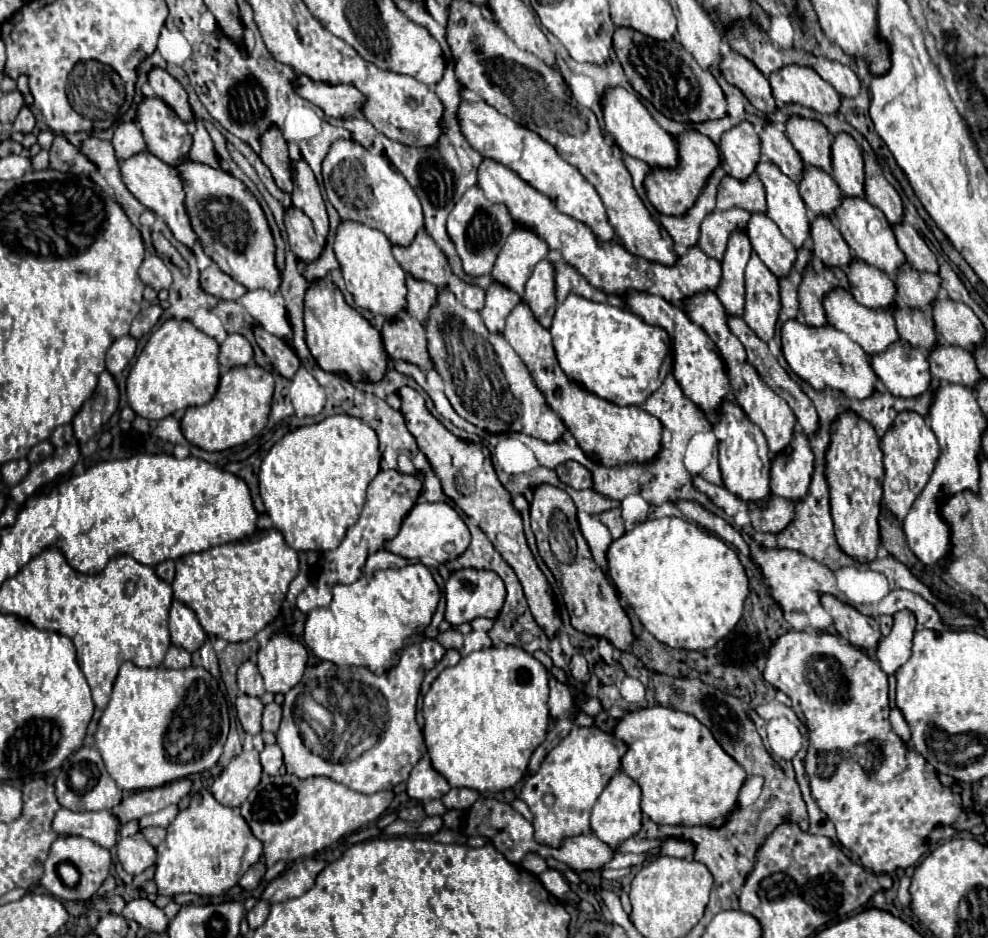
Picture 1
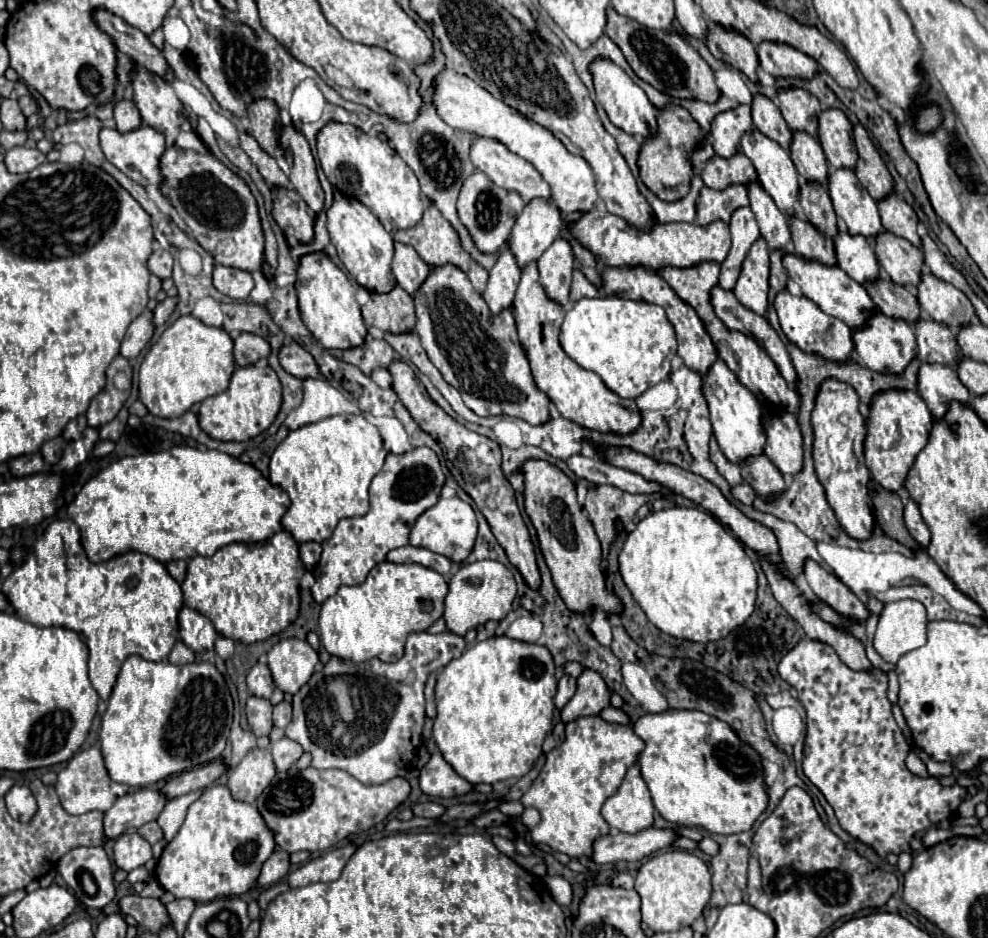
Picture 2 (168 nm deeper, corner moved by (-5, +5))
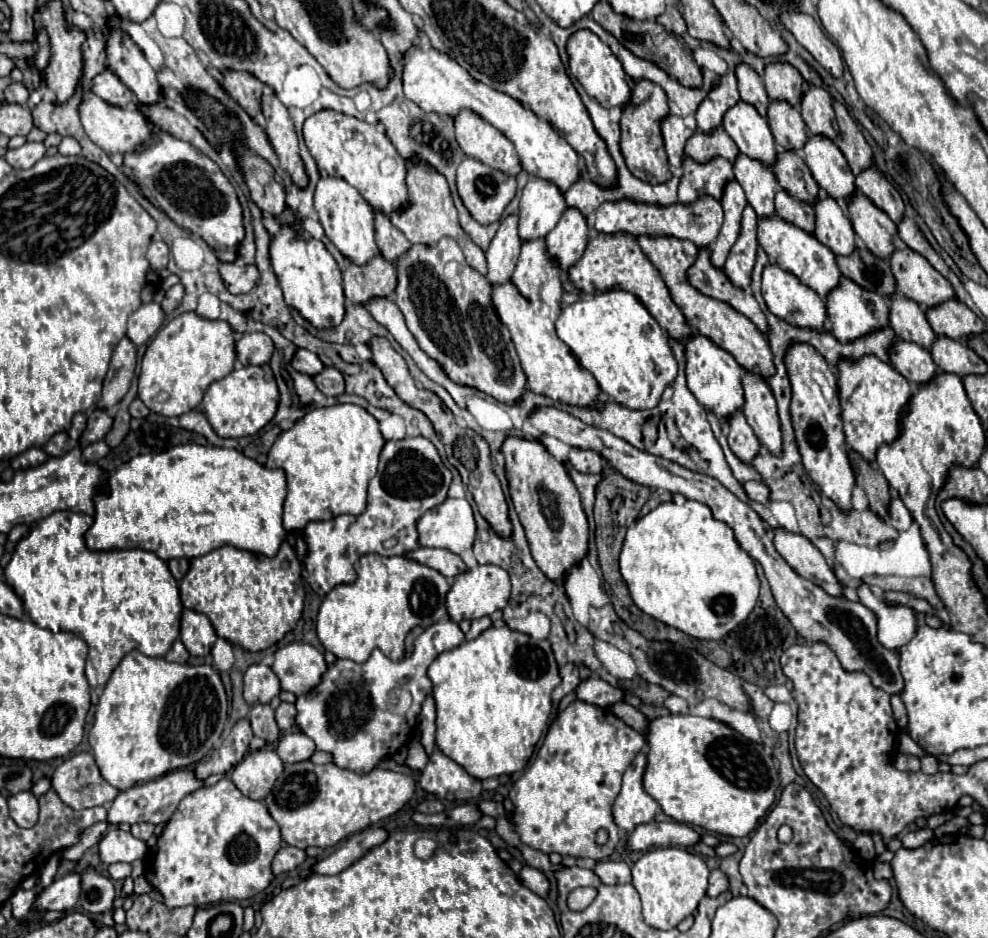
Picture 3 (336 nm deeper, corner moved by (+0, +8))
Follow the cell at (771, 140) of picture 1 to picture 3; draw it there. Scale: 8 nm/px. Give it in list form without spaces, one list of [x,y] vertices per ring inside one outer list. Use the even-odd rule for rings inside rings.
[[[740,64],[736,68],[736,78],[738,78],[738,90],[740,90],[740,98],[746,104],[752,104],[758,114],[762,118],[766,118],[768,114],[768,106],[770,106],[770,98],[764,90],[764,82],[762,78],[748,66],[748,64]]]

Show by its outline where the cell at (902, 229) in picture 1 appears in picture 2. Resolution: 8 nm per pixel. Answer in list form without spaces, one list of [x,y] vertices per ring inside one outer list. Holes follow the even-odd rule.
[[[895,191],[877,201],[877,209],[881,213],[881,223],[887,231],[905,237],[915,247],[921,247],[921,239],[917,235],[917,215]]]

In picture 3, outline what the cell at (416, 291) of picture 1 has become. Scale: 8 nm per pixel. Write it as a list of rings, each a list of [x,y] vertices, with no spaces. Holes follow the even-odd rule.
[[[376,212],[374,226],[376,226],[376,242],[382,252],[382,258],[396,266],[400,256],[404,256],[412,248],[412,244],[408,242],[408,238],[404,238],[404,234],[400,234],[400,230],[396,230],[390,224],[390,218],[384,216],[382,212]]]

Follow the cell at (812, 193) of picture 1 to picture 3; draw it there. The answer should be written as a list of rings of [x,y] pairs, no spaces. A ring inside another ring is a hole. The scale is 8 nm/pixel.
[[[770,102],[768,126],[776,144],[784,150],[802,150],[808,142],[808,130],[800,112],[786,102]]]

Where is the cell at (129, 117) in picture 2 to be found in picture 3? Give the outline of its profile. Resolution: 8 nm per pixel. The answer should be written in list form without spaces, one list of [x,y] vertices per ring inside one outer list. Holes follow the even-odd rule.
[[[106,70],[94,78],[92,92],[96,96],[100,96],[104,102],[118,106],[118,108],[126,108],[134,98],[134,94],[110,70]]]

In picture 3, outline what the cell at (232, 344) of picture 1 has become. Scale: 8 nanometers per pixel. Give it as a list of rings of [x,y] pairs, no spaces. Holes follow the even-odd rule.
[[[264,332],[244,334],[236,342],[236,358],[240,360],[242,366],[266,364],[270,360],[270,356],[272,356],[272,350],[274,350],[274,344]]]

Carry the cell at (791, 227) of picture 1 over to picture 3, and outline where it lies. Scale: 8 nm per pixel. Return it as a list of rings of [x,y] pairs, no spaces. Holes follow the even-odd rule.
[[[740,100],[732,110],[726,112],[722,126],[742,154],[762,162],[768,168],[774,166],[778,148],[772,132],[768,130],[768,122],[760,114],[756,114],[754,106],[748,106]]]

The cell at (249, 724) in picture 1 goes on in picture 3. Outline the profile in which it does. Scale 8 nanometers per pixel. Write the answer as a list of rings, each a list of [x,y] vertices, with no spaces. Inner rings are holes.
[[[254,704],[250,708],[248,720],[252,724],[254,736],[258,736],[266,742],[276,742],[278,740],[280,730],[278,730],[276,720],[274,720],[274,710],[268,704]]]

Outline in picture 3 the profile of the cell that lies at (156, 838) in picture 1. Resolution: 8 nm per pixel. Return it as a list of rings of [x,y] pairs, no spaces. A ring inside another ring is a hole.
[[[142,822],[142,824],[133,824],[130,828],[131,834],[136,837],[140,838],[140,840],[148,840],[152,834],[154,834],[154,826],[152,824],[148,824],[148,822]]]

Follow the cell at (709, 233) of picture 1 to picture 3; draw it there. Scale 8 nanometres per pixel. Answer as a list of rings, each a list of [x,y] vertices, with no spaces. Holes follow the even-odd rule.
[[[686,158],[684,176],[680,178],[678,186],[678,202],[692,204],[702,196],[712,196],[720,200],[726,184],[732,180],[732,164],[726,158],[714,158],[712,162],[706,164],[698,164]]]

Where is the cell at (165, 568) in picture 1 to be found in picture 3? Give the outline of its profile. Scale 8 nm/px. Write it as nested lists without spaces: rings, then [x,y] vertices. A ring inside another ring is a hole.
[[[174,558],[174,560],[170,560],[168,562],[168,568],[170,568],[170,572],[172,572],[172,576],[180,582],[182,578],[184,578],[184,574],[188,572],[188,560],[186,558]]]

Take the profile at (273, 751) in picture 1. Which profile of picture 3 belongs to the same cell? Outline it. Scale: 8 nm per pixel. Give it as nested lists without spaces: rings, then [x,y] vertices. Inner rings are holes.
[[[300,732],[282,734],[278,738],[278,746],[276,746],[276,754],[280,756],[280,760],[284,764],[294,764],[294,762],[308,760],[314,750],[316,750],[314,742],[306,734],[300,734]]]

